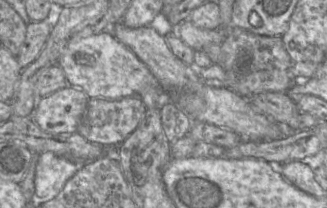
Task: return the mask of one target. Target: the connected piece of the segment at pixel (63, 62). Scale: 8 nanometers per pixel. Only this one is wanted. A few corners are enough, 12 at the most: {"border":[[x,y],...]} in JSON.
{"border":[[110,29],[72,38],[58,64],[89,98],[160,87]]}

